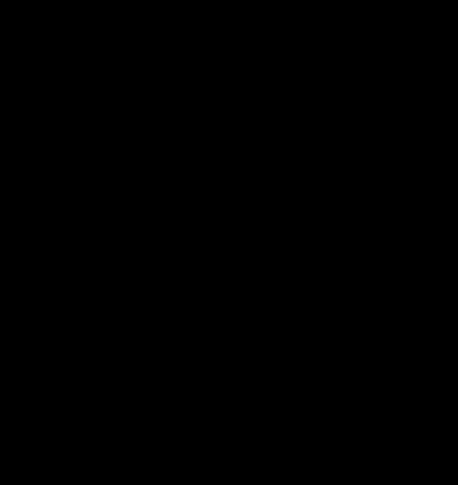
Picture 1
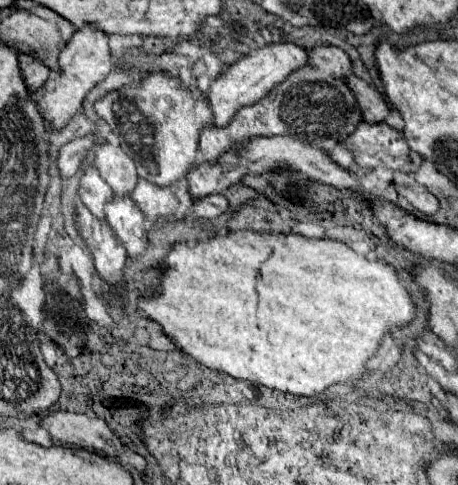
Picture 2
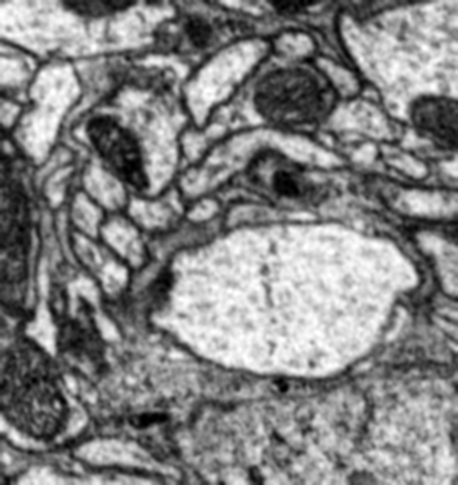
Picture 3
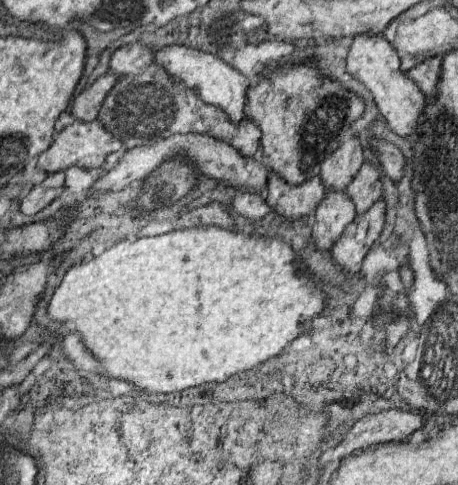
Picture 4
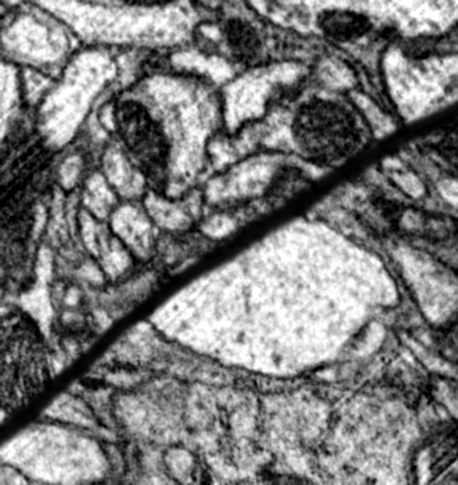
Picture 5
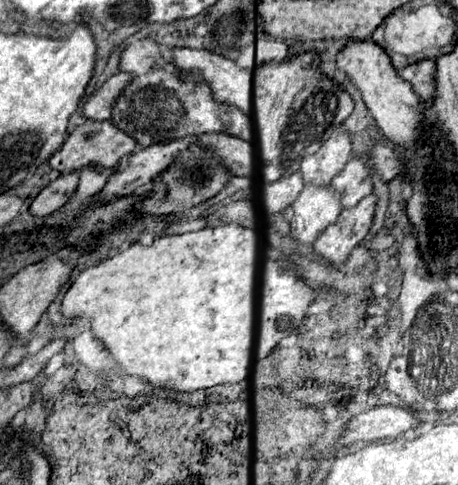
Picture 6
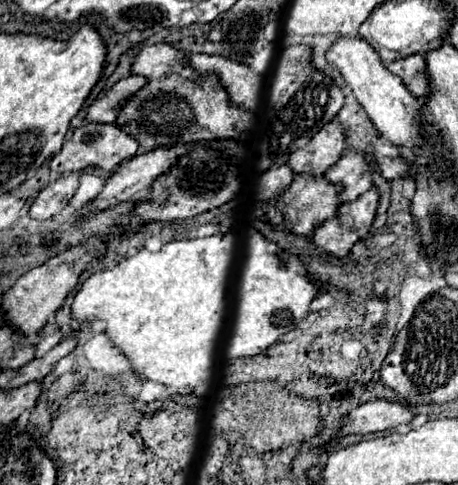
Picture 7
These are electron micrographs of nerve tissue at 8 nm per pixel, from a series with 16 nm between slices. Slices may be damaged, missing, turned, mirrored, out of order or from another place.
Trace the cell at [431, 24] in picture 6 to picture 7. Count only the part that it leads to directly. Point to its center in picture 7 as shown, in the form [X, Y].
[398, 26]

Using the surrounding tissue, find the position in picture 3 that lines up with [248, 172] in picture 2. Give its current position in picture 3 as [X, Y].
[235, 170]

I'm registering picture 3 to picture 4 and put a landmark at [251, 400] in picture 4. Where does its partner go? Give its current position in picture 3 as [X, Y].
[234, 401]

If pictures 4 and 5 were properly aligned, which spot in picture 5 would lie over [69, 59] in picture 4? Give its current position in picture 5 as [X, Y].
[400, 76]

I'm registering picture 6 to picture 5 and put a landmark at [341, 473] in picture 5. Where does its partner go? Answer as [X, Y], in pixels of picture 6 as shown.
[119, 481]

